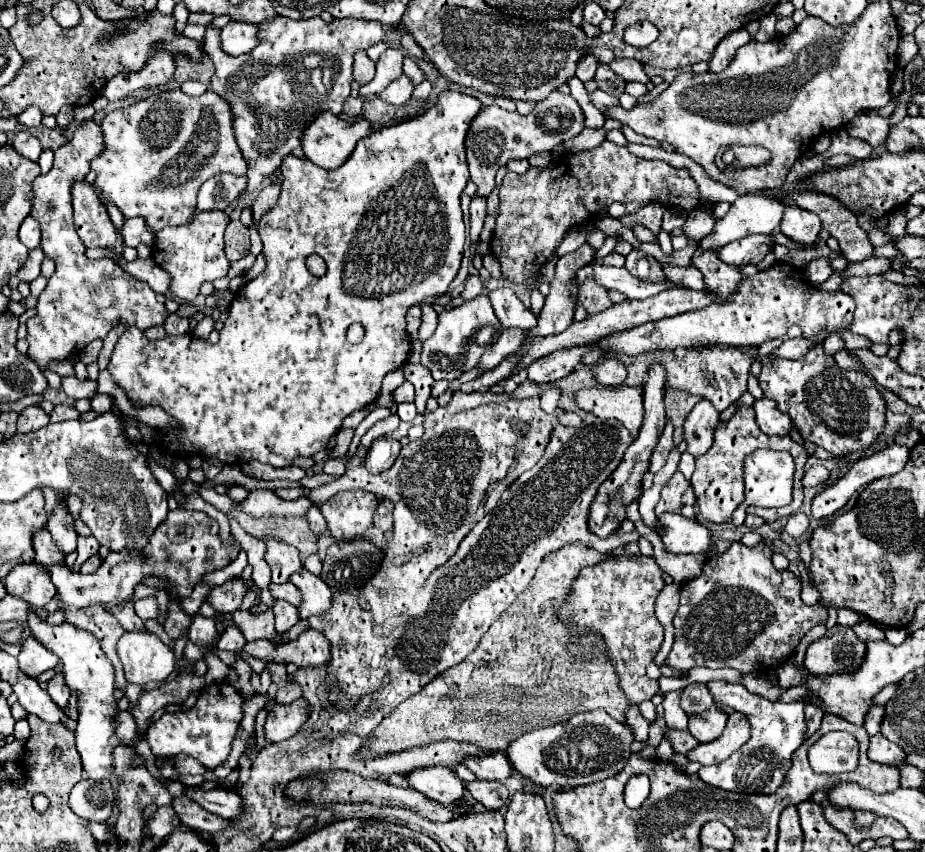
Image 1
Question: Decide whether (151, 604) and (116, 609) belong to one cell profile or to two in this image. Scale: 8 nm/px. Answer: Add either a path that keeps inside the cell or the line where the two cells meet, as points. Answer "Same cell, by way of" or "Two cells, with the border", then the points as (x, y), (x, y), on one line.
Two cells, with the border (134, 603), (134, 610), (136, 611), (136, 614), (142, 620), (145, 621)

